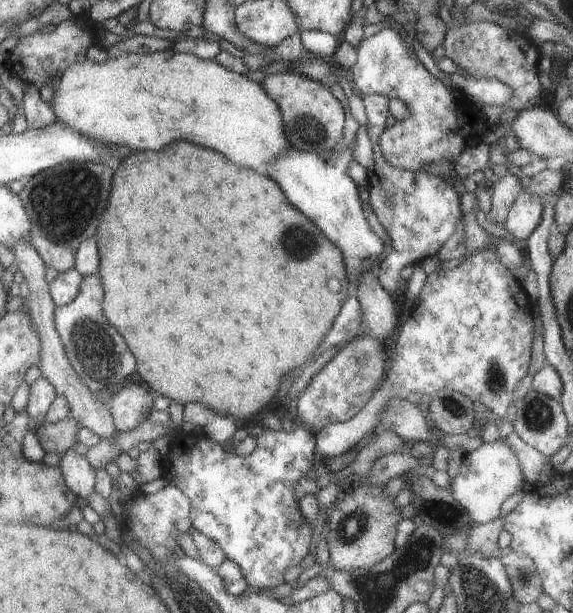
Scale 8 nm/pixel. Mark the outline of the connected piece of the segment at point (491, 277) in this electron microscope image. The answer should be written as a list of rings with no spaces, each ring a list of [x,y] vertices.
[[[492,247],[468,253],[459,265],[444,271],[438,269],[426,276],[424,285],[418,292],[416,304],[409,316],[398,327],[396,341],[386,348],[386,372],[380,388],[362,407],[362,410],[344,422],[329,424],[314,433],[314,453],[323,458],[342,455],[362,437],[371,436],[380,421],[380,411],[384,409],[384,399],[396,397],[405,399],[408,393],[430,395],[438,389],[447,388],[468,397],[470,402],[478,401],[488,409],[496,421],[508,417],[513,407],[513,390],[527,375],[532,349],[531,301],[520,282],[514,279],[502,263],[498,261]]]

